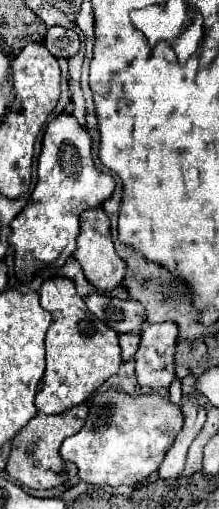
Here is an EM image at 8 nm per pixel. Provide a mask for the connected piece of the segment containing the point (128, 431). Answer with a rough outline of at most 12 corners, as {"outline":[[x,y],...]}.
{"outline":[[108,387],[60,455],[92,485],[136,485],[182,429],[160,395]]}

